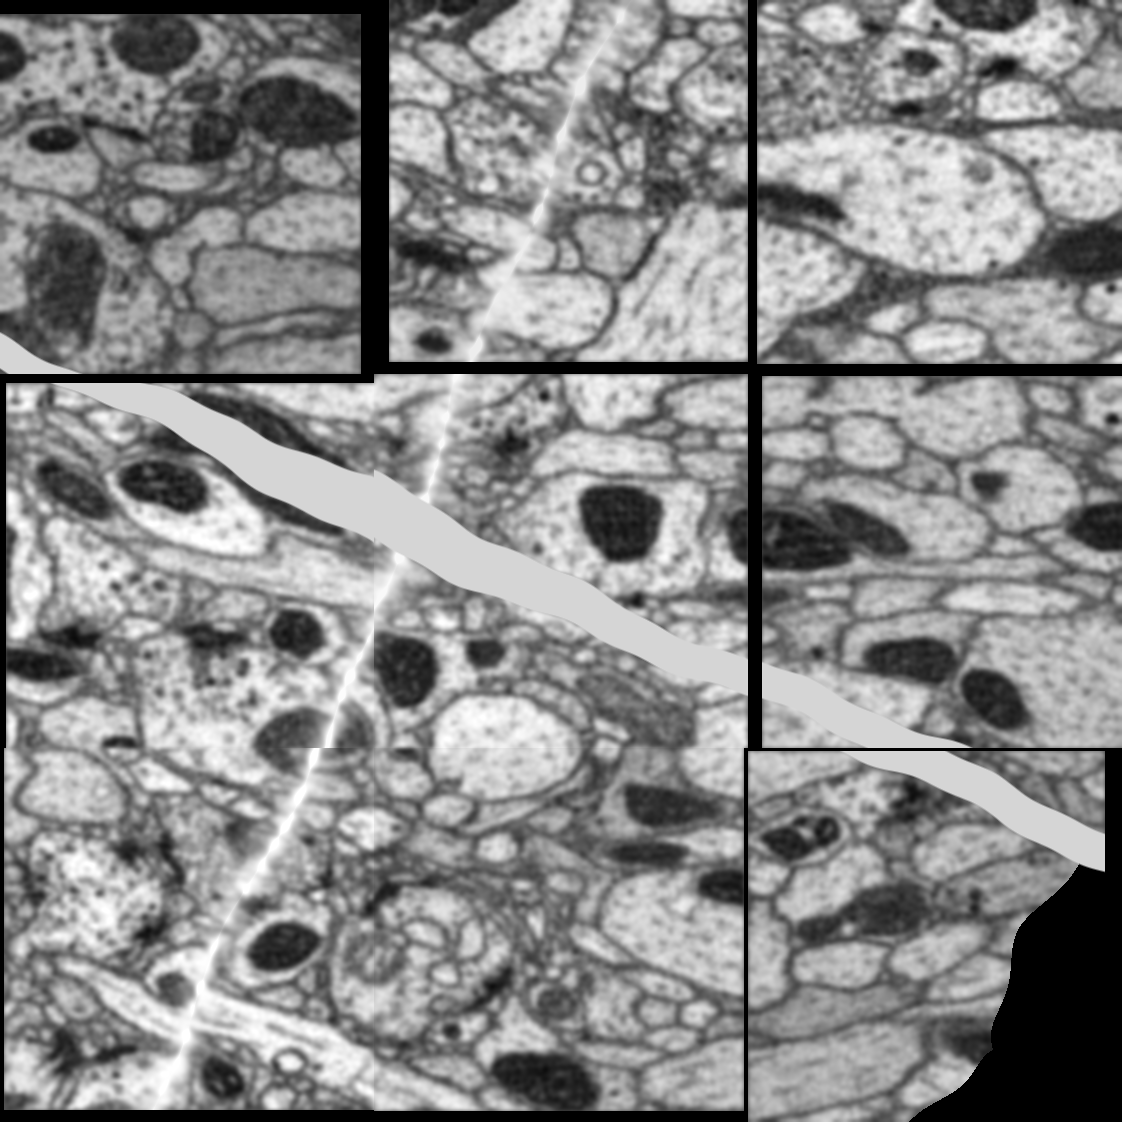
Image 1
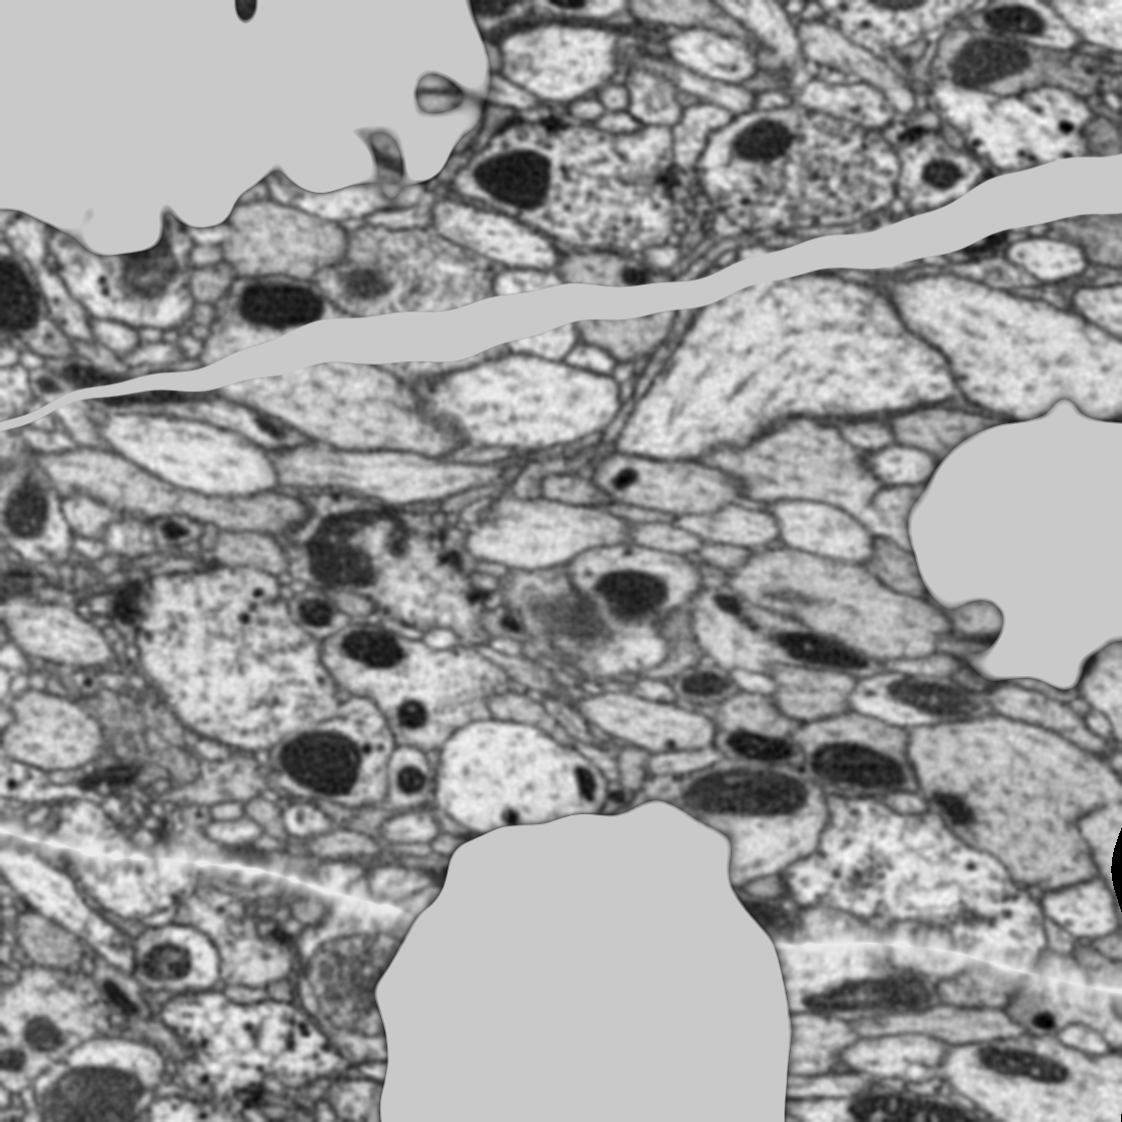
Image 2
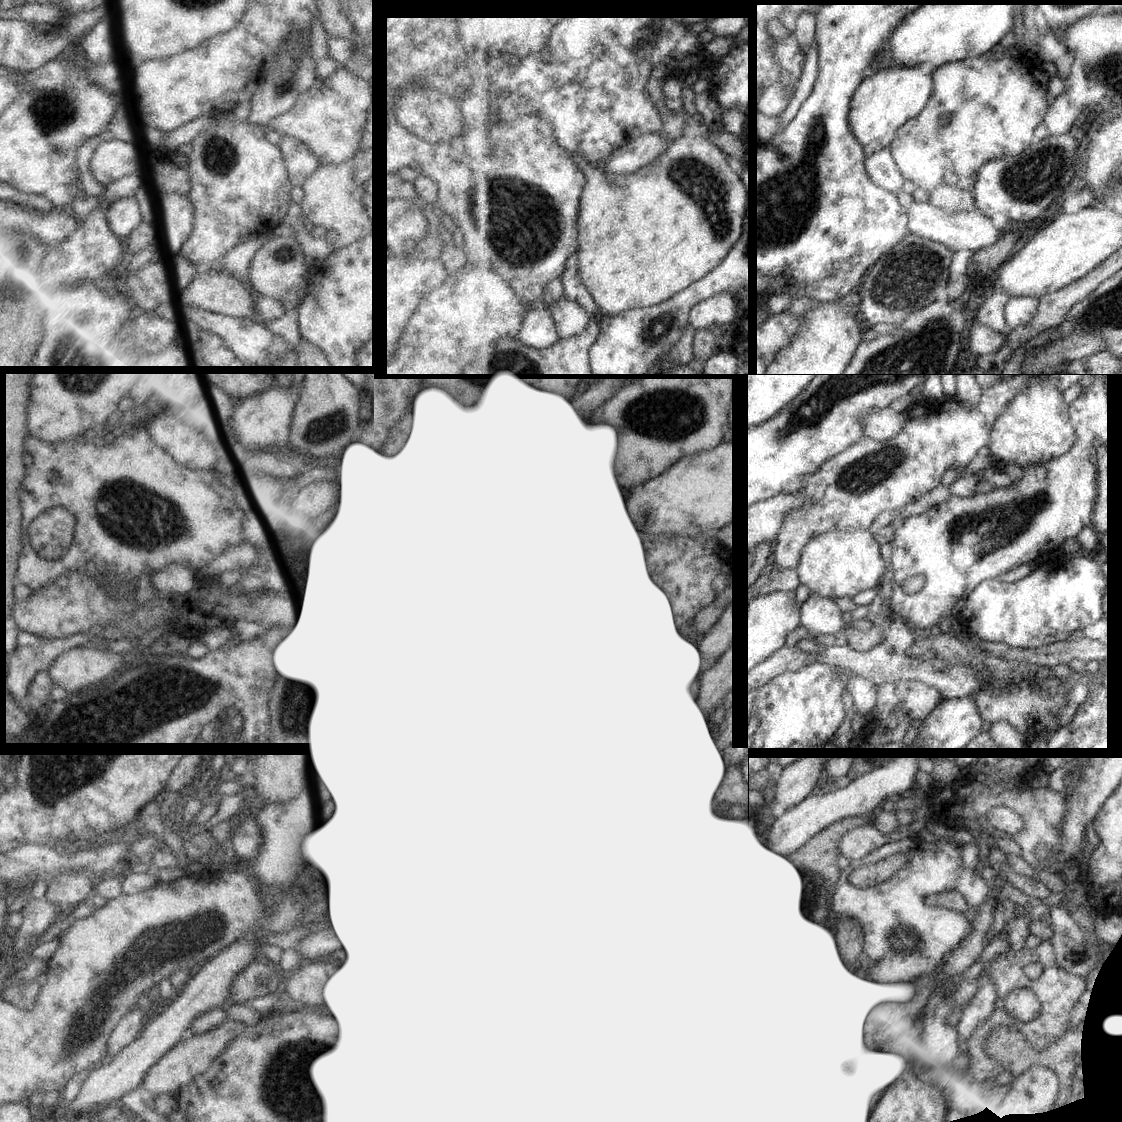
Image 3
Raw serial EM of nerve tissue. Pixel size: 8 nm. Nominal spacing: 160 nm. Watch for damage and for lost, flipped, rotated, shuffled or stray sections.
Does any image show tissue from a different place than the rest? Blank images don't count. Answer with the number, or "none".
3

